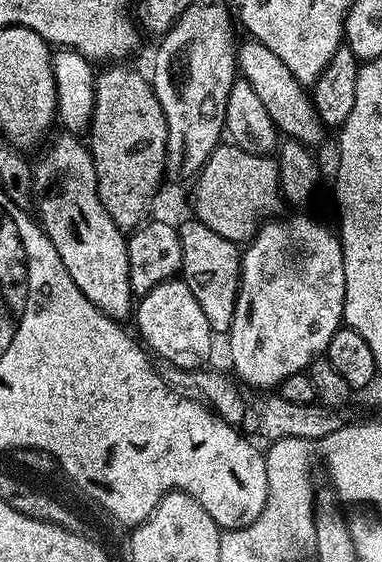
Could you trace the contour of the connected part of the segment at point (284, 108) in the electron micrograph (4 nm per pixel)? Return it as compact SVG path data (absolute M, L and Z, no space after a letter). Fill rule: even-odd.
M254 40L240 41L237 46L237 70L242 81L249 83L253 92L257 92L261 104L265 104L265 112L269 112L269 120L273 120L276 130L280 135L296 138L306 146L315 148L323 138L325 127L315 110L308 91L285 68L282 60L275 53L269 52L265 44Z

